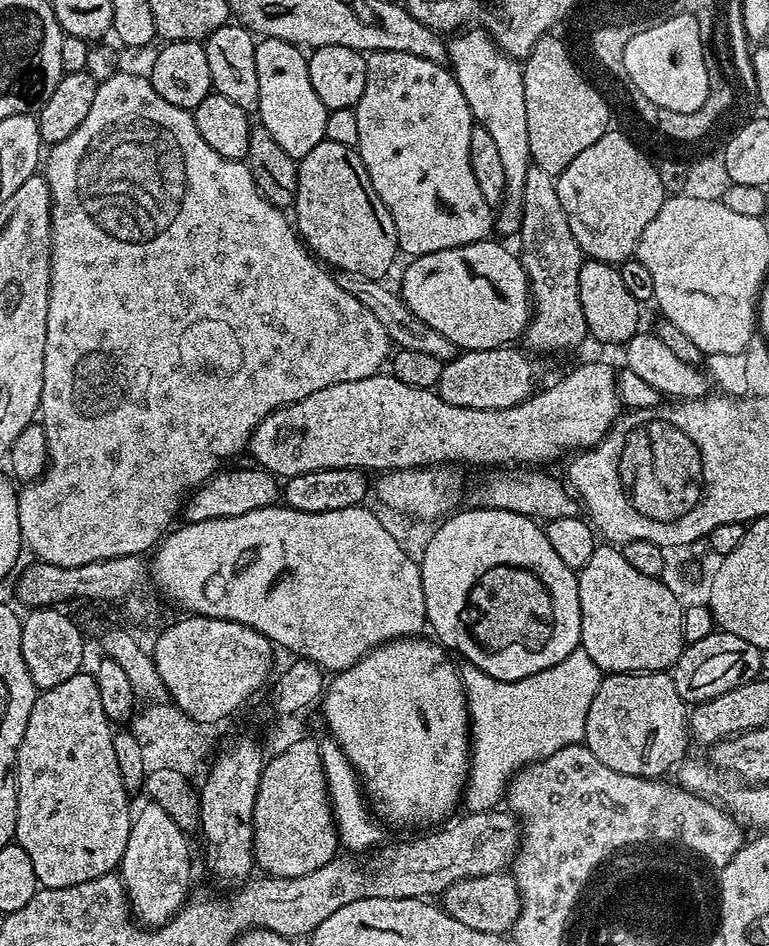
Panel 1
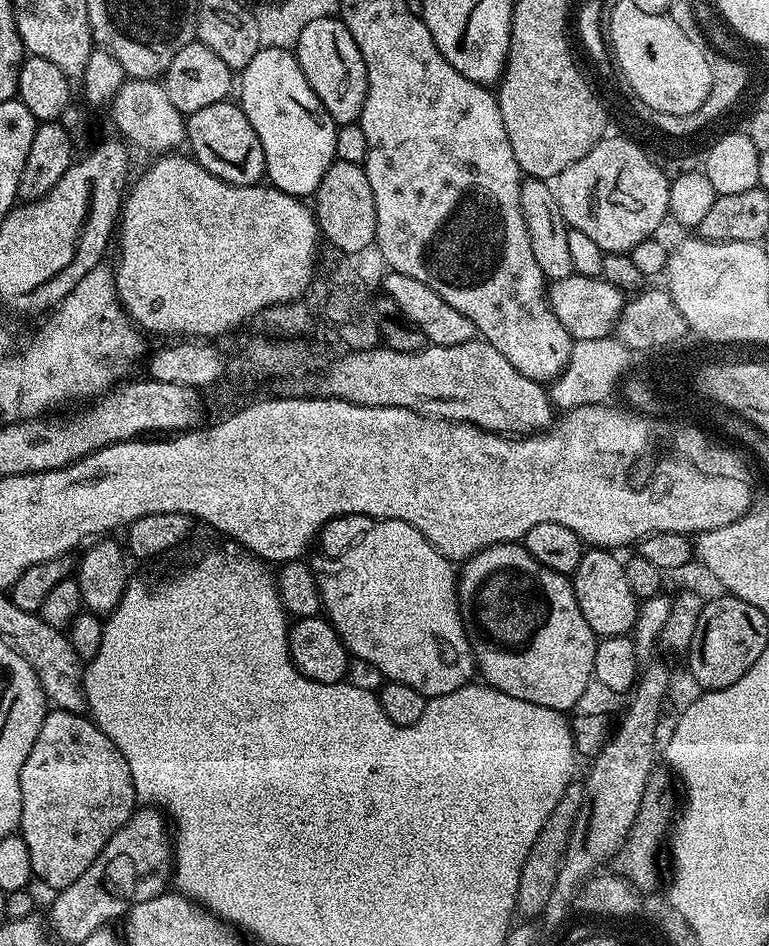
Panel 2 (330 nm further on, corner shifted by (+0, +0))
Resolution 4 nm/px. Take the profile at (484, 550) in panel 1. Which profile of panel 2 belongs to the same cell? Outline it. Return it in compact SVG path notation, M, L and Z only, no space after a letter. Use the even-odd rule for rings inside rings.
M523 543L495 544L478 554L474 554L466 561L458 572L456 596L460 600L460 617L464 620L464 629L468 631L468 638L472 641L472 659L485 681L492 687L502 690L502 694L510 694L510 698L522 698L522 702L534 702L534 706L546 706L550 710L558 710L565 714L571 713L576 703L584 696L588 683L593 683L596 667L594 666L594 654L598 637L590 630L586 618L582 618L582 610L576 601L576 591L572 588L571 579L538 562L527 550Z

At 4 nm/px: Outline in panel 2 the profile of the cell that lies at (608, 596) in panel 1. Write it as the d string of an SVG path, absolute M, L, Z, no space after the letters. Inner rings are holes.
M595 546L589 547L582 562L578 562L578 570L570 577L582 618L586 618L590 630L600 638L622 636L631 633L636 626L638 601L630 590L630 582L626 582L621 557L616 556L619 555Z

